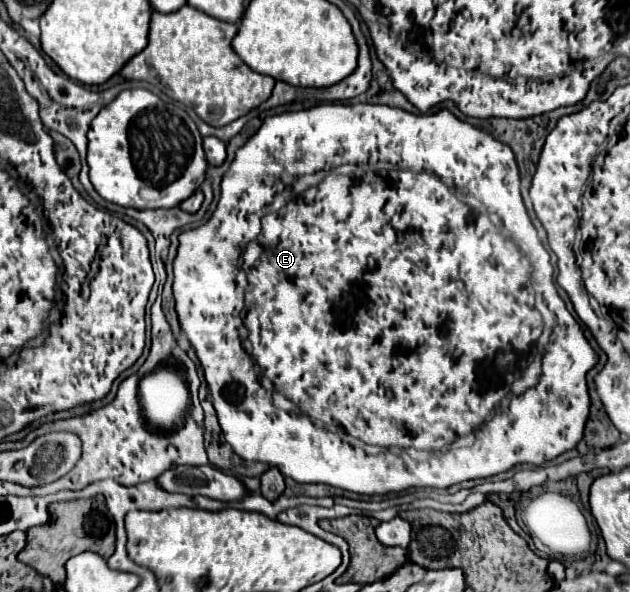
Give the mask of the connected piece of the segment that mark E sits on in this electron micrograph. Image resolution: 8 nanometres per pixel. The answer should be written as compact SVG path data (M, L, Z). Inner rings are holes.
M322 102L309 110L301 110L301 112L287 112L287 114L279 114L279 116L271 116L271 118L267 118L265 122L263 122L263 126L259 128L259 132L247 142L247 144L243 144L239 150L237 150L237 156L235 156L235 160L231 162L231 166L229 166L229 170L225 172L225 176L223 176L223 182L221 182L221 198L219 198L219 204L217 204L217 210L213 212L213 216L209 218L209 222L207 224L203 224L203 226L199 226L199 228L193 228L193 230L187 230L187 232L181 232L179 234L179 250L177 250L177 256L175 256L175 260L173 260L173 270L175 270L175 278L173 278L173 296L175 296L175 310L177 310L177 314L179 314L179 322L181 322L181 328L185 330L185 334L187 334L187 338L189 338L189 342L191 342L191 346L197 350L197 356L199 356L199 360L201 360L201 366L203 366L203 372L205 372L205 380L207 380L207 384L209 384L209 394L211 394L211 402L213 402L213 406L215 406L215 410L217 410L217 416L219 416L219 424L221 424L221 428L223 428L223 434L225 434L225 440L231 444L231 448L233 448L233 452L235 454L239 454L243 460L257 460L257 462L267 462L267 464L271 464L271 466L277 466L279 468L279 472L283 474L283 476L287 476L287 478L293 478L295 482L299 482L299 484L309 484L309 482L321 482L321 484L329 484L329 486L337 486L337 488L343 488L343 490L351 490L351 492L357 492L357 494L389 494L389 492L401 492L401 490L407 490L407 488L417 488L417 486L425 486L425 488L447 488L447 486L451 486L451 484L459 484L459 482L465 482L465 480L473 480L473 478L489 478L489 476L495 476L495 474L501 474L501 472L507 472L509 468L513 468L515 464L543 464L543 462L547 462L547 460L551 460L551 458L555 458L555 456L559 456L559 454L563 454L563 452L567 452L567 450L571 450L571 448L575 448L577 446L577 442L583 438L583 426L585 426L585 420L587 420L587 416L589 416L589 394L587 394L587 382L585 382L585 376L587 376L587 370L591 370L595 364L597 364L597 354L595 354L595 350L589 346L589 342L585 340L585 336L583 336L583 330L581 330L581 326L579 326L579 322L569 314L569 310L565 308L565 302L559 298L559 294L557 294L557 290L555 290L555 284L553 284L553 268L551 268L551 262L549 262L549 254L547 254L547 250L543 248L543 244L539 242L539 238L537 238L537 230L533 228L533 224L531 224L531 220L529 220L529 216L527 216L527 210L525 210L525 206L523 206L523 200L521 200L521 192L519 192L519 174L517 174L519 170L517 170L517 166L515 166L515 156L513 156L513 152L511 152L511 148L507 146L507 144L501 144L501 142L497 142L495 138L491 138L489 134L485 134L485 132L481 132L481 130L477 130L477 128L473 128L471 124L467 124L467 122L461 122L461 120L457 120L453 114L449 114L447 110L441 110L441 112L435 112L435 114L411 114L411 112L405 112L405 110L399 110L399 108L391 108L391 106L381 106L381 104L351 104L351 103L331 103L331 102ZM379 160L383 160L385 164L389 164L391 168L389 170L381 170L381 172L365 172L365 174L361 174L361 176L329 176L319 188L311 188L311 192L305 192L305 196L303 196L303 202L289 202L285 208L281 208L279 212L271 212L271 214L267 214L265 218L263 218L263 232L257 236L257 240L253 240L253 242L249 242L247 244L247 250L245 250L245 262L243 262L243 246L245 246L245 234L247 234L247 218L257 210L257 208L261 208L261 206L265 206L265 204L271 204L273 202L273 198L281 192L281 190L285 190L285 188L291 188L295 182L297 182L297 178L301 178L301 176L305 176L305 174L313 174L313 172L319 172L319 170L325 170L325 168L337 168L337 166L341 166L341 164L357 164L357 166L361 166L361 164L369 164L369 162L379 162ZM457 190L459 192L463 192L462 196L464 198L464 202L477 214L486 214L489 216L490 220L494 224L494 214L497 216L501 216L501 222L503 222L503 232L505 232L505 236L507 238L513 238L513 242L517 242L517 246L521 246L521 252L529 258L529 262L531 262L531 268L529 268L529 262L527 262L527 258L519 252L519 248L517 246L511 246L511 242L503 236L503 234L499 234L499 230L489 222L489 220L483 220L483 224L477 224L475 222L475 218L469 218L469 212L471 210L467 210L467 206L465 204L461 204L461 200L457 198ZM243 268L245 268L245 272L247 272L247 280L249 280L249 286L247 286L247 290L245 290L245 304L247 304L247 310L243 312L243 318L239 316L239 312L237 312L237 302L235 302L235 292L237 292L237 280L239 280L239 276L243 276ZM527 268L529 268L529 278L533 278L533 288L535 288L535 292L541 292L541 296L543 296L543 300L545 300L545 304L549 306L549 310L555 314L555 318L557 318L557 324L553 326L553 336L551 336L551 340L549 340L549 344L545 346L545 354L543 354L543 374L541 374L541 378L539 378L539 382L533 386L533 388L529 388L525 394L521 394L521 396L513 396L511 398L511 402L509 402L509 406L507 408L495 408L501 400L503 400L503 396L507 396L509 394L509 352L527 352L529 350L529 346L533 346L533 342L539 338L539 334L541 334L541 330L543 330L543 320L541 320L541 314L535 310L535 292L533 292L533 288L531 288L531 284L529 284L529 280L527 280ZM243 320L245 320L245 324L247 324L247 328L249 328L249 340L251 340L251 344L253 344L253 356L255 356L255 360L257 360L257 364L261 366L261 370L263 370L263 374L265 376L269 376L271 380L273 380L273 384L275 384L275 388L281 392L281 394L285 394L289 400L293 400L293 402L297 402L297 406L303 410L303 412L299 412L297 416L293 416L293 414L289 414L289 412L285 412L285 410L279 410L279 408L275 408L273 406L273 400L271 400L271 394L259 384L259 378L257 378L257 372L255 372L255 364L253 364L253 360L247 356L247 352L245 352L245 348L241 346L241 336L239 336L239 328L243 328L245 324L243 324ZM315 418L317 420L321 420L321 422L325 422L325 424L335 424L328 425L326 428L323 426L319 426L319 424L315 424ZM339 428L343 428L345 432L349 432L351 436L355 436L355 438L361 438L363 442L367 442L367 444L373 444L373 446L381 446L381 452L377 452L377 454L369 454L369 452L365 452L365 450L361 450L361 448L355 448L355 446L351 446L356 442L355 439L346 438L347 433L344 432L344 440L343 440L343 431ZM473 432L473 436L469 436L469 440L465 440L465 442L455 442L457 438L463 438L463 436L467 436L467 434L471 434ZM405 448L417 448L417 450L425 450L425 452L429 452L429 458L427 460L415 460Z

